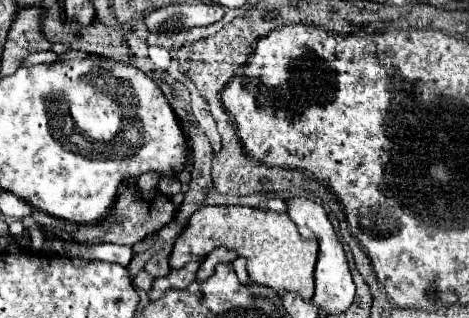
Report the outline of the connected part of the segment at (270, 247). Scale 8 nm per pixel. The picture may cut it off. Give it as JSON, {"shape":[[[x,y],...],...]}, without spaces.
{"shape":[[[204,206],[192,214],[184,232],[176,238],[170,254],[170,268],[204,258],[214,248],[226,246],[248,260],[246,268],[254,282],[282,292],[298,292],[310,300],[314,296],[314,266],[318,258],[318,242],[302,238],[286,212],[248,208],[248,206]]]}

